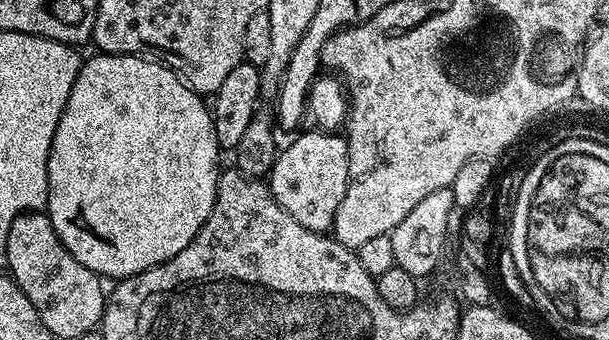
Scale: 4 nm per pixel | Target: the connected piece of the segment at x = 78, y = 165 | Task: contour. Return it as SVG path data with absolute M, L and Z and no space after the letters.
M94 53L91 59L87 58L83 62L81 69L78 71L76 81L72 85L72 93L68 93L68 101L64 105L64 113L60 117L60 121L56 125L56 133L52 137L52 149L48 153L48 201L46 202L45 214L49 215L52 225L56 229L56 233L60 237L60 241L72 253L72 257L76 257L76 261L80 261L80 265L84 265L88 269L92 269L99 277L105 277L110 281L126 279L130 275L136 273L144 273L148 269L152 269L156 265L160 265L164 261L168 261L172 257L176 257L176 253L180 253L180 249L184 249L192 241L192 237L196 237L196 233L200 233L200 229L204 225L204 221L208 221L208 213L212 213L214 202L216 201L216 189L218 188L218 176L220 174L220 166L218 167L218 154L220 148L216 141L216 133L214 132L214 116L211 108L204 104L203 96L196 94L190 87L189 83L185 83L177 73L165 63L157 62L149 57L140 55L107 55L105 53Z

